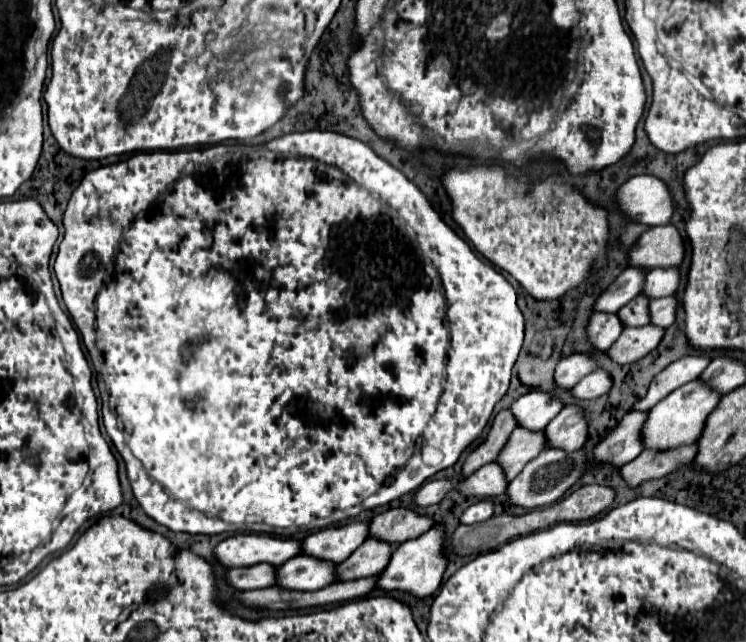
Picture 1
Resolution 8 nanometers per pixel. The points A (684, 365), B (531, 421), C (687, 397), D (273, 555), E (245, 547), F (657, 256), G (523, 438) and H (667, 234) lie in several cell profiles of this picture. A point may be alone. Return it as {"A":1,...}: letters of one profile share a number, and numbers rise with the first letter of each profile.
{"A":1,"B":2,"C":3,"D":4,"E":4,"F":5,"G":6,"H":5}

